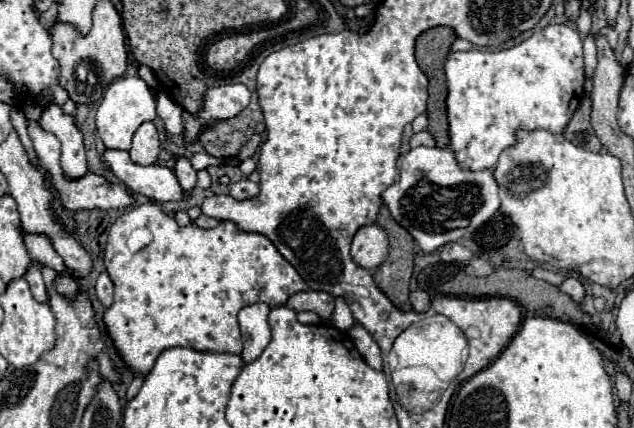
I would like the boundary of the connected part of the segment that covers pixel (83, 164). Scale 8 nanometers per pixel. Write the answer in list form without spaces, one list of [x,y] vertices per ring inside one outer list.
[[[51,104],[43,110],[39,124],[45,132],[51,132],[61,142],[61,168],[67,178],[75,180],[87,174],[87,160],[85,160],[85,146],[83,134],[75,124],[75,116],[65,114],[59,106]]]

